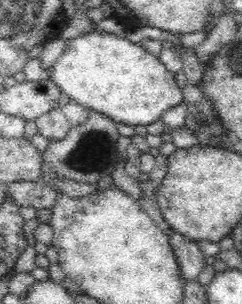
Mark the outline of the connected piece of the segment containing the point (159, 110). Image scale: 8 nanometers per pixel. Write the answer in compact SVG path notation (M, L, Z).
M94 31L70 39L65 45L64 53L46 69L45 77L54 81L61 91L66 92L70 100L110 117L117 124L124 123L134 127L138 124L152 124L160 120L166 110L184 101L184 93L174 77L175 72L168 70L158 57L149 54L139 43L132 43L114 33Z

